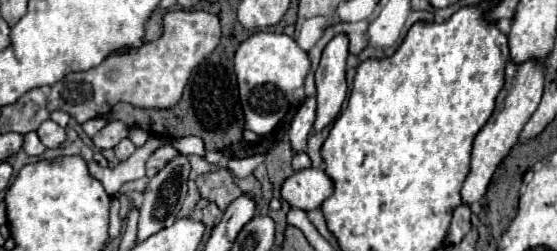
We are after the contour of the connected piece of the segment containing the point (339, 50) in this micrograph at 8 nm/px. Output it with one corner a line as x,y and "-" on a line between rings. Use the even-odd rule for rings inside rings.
345,34
335,36
327,44
321,64
315,72
315,84
317,84
317,120
313,124
315,132
321,132
337,118
341,104
345,100
347,94
345,62
349,56
347,44
349,42

